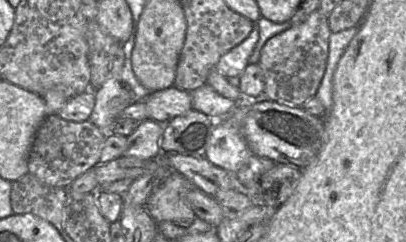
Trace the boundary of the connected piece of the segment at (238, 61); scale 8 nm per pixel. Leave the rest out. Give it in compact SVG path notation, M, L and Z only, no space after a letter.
M255 24L245 40L220 57L216 64L216 70L225 77L240 77L248 65L248 59L258 39L259 29Z

